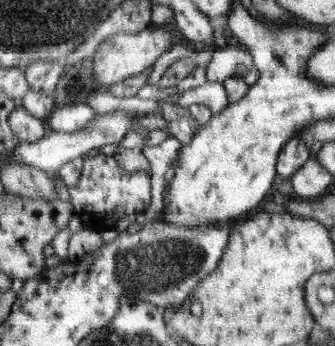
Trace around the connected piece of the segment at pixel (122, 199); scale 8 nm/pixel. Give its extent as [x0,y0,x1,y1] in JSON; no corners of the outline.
[68,153,151,232]

